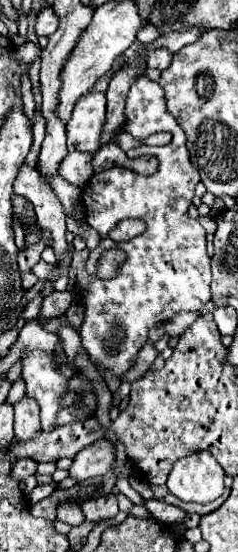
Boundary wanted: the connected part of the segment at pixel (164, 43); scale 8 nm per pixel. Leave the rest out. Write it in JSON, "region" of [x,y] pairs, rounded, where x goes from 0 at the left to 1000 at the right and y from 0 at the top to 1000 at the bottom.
{"region":[[[777,53],[761,60],[702,60],[702,63],[676,63],[660,74],[609,82],[609,96],[634,92],[634,89],[702,89],[710,96],[744,96],[761,85],[794,82],[794,78],[819,78],[836,67],[845,67],[845,53]]]}

